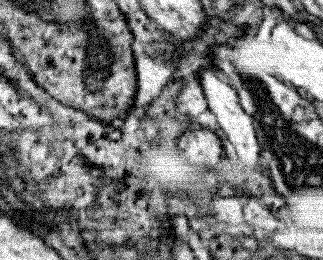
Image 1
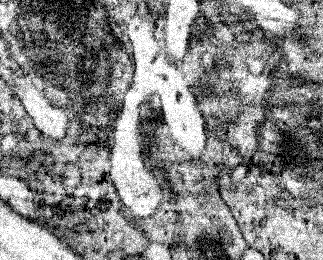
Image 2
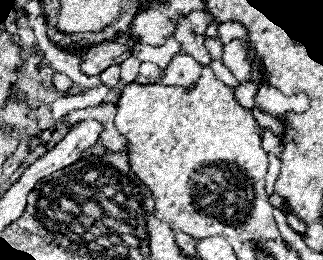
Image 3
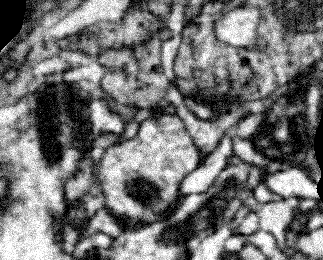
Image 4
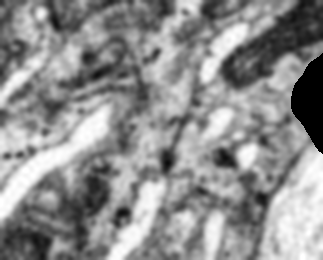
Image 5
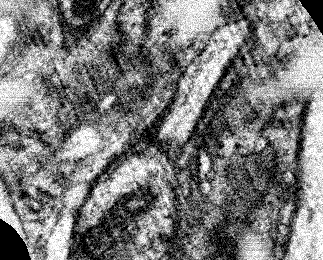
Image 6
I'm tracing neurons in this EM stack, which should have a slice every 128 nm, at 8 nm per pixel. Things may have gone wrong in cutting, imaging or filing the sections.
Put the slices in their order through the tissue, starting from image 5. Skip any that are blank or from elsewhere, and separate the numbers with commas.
5, 2, 6, 1, 4, 3

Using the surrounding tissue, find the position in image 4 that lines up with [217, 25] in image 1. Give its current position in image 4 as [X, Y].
[260, 185]

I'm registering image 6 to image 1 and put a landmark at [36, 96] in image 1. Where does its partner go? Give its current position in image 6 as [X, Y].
[199, 227]

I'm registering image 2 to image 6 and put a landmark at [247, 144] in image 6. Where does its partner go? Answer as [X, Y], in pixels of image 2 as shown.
[78, 197]

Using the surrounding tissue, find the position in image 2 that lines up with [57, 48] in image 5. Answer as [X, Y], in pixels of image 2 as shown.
[246, 44]

